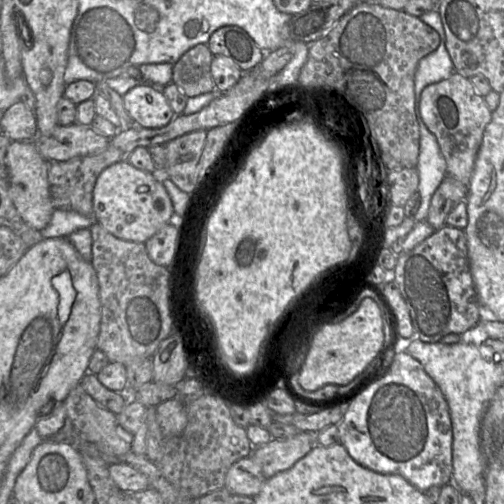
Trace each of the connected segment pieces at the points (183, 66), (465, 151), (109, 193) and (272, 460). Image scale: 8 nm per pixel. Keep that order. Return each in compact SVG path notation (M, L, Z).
M198 44L186 51L173 64L172 82L186 97L194 97L216 90L211 74L213 56L207 44Z
M454 71L449 78L424 88L420 96L420 113L427 128L437 138L446 160L447 175L468 186L485 127L492 116L484 97L477 92L469 78Z
M120 161L105 168L96 180L93 189L93 218L119 239L145 243L173 221L174 209L157 173L139 170L128 161Z
M300 432L286 439L271 439L268 443L255 446L252 453L254 461L261 467L263 475L269 479L281 471L291 468L299 459L304 457L316 444L317 432Z

